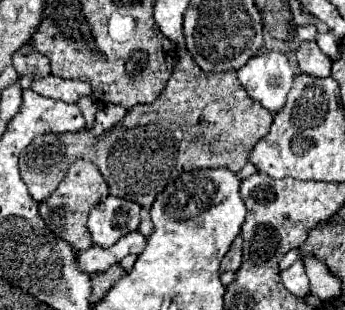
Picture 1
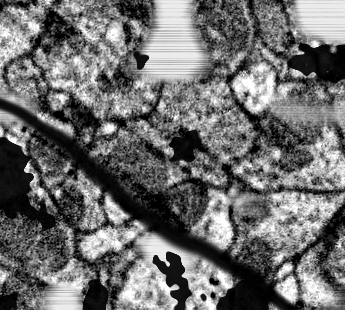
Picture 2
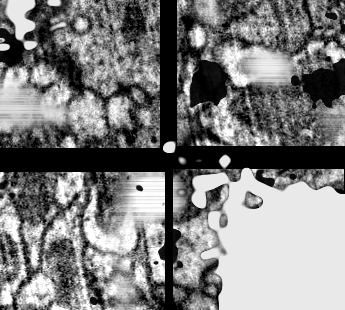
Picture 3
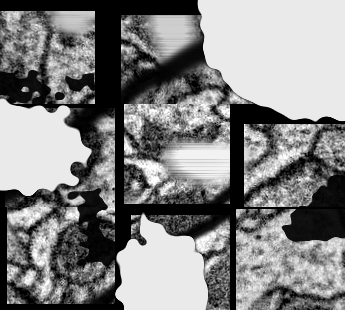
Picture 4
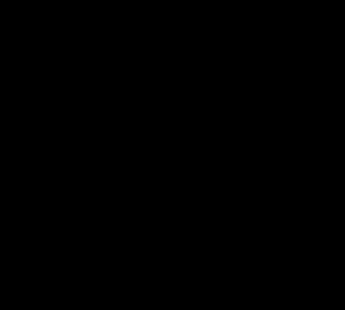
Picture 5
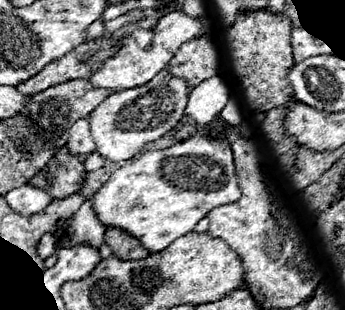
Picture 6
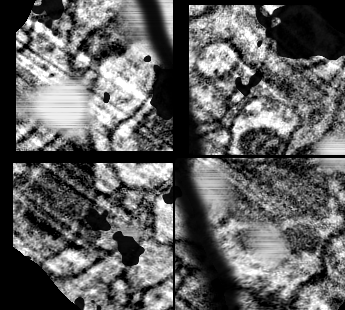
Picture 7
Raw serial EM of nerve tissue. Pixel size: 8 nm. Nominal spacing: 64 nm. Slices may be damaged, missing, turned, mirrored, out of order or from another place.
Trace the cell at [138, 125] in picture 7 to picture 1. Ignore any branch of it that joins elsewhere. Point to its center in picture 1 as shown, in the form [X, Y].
[114, 217]

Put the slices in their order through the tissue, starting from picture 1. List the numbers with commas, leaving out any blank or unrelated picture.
1, 2, 4, 3, 6, 7

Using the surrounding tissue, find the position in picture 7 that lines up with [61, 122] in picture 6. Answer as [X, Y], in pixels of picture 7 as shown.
[80, 175]

